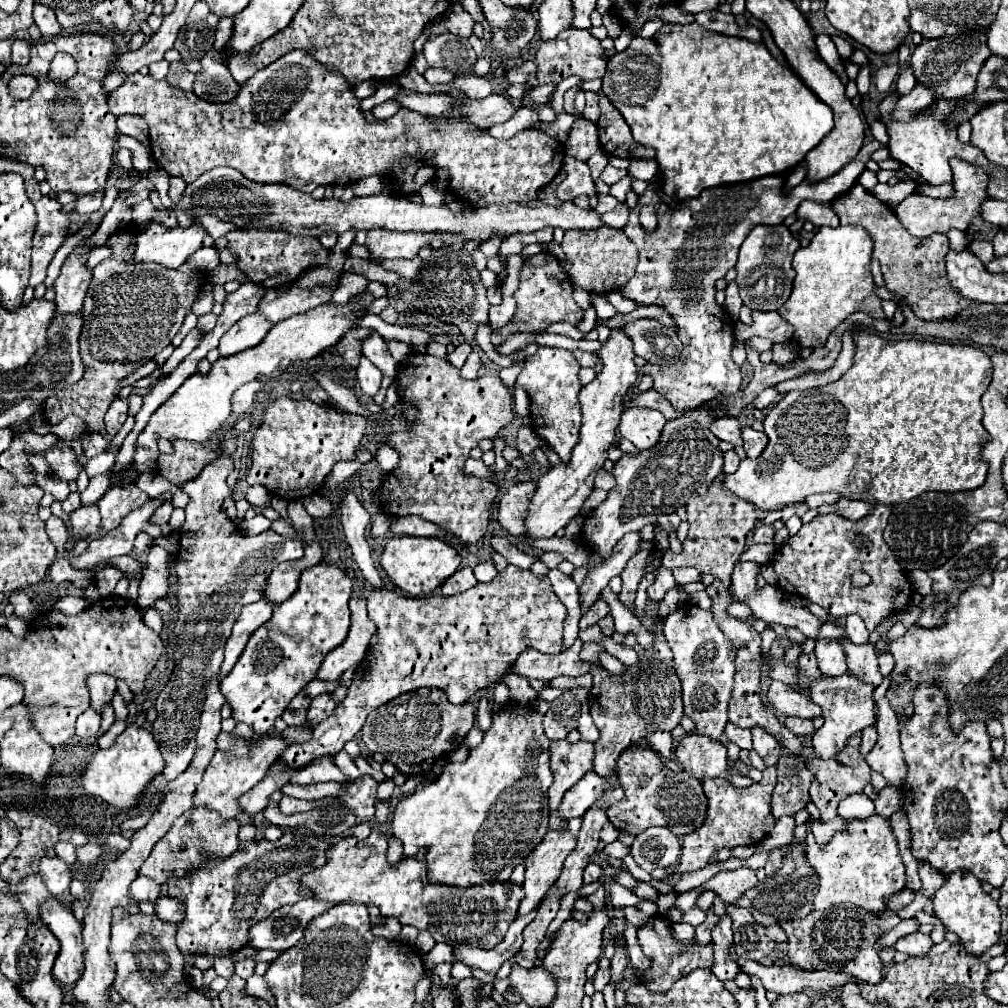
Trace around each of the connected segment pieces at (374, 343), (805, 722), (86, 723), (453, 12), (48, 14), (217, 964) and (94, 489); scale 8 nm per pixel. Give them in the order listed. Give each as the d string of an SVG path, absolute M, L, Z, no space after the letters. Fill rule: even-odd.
M376 331L364 339L362 353L366 353L366 359L370 359L382 371L384 377L390 377L390 379L398 377L398 361L390 355L388 343Z
M786 717L784 725L798 737L812 737L814 735L814 727L810 719L800 719L800 717Z
M94 709L84 711L76 721L76 735L80 737L92 737L100 731L100 713Z
M452 5L444 15L442 15L442 19L444 19L444 25L446 25L446 29L450 31L450 33L454 33L454 35L458 35L458 37L464 37L464 39L468 39L470 35L472 35L472 27L474 27L474 19L472 19L472 15L462 7L462 5Z
M40 3L34 5L34 21L36 21L36 25L44 37L56 37L62 31L60 23L56 21L54 11L48 9L46 5L40 5Z
M229 956L214 958L214 969L218 976L229 979L234 973L234 964L229 958Z
M108 475L92 477L90 483L88 483L88 487L80 493L82 503L84 503L84 505L92 505L92 503L96 503L96 501L98 501L98 499L100 499L112 485L114 485L114 481L110 481Z

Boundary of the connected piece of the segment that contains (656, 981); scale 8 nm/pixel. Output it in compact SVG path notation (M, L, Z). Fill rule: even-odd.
M660 915L650 917L648 923L638 929L638 945L642 947L644 955L652 961L652 965L648 969L644 969L644 973L638 975L638 981L654 993L666 993L680 977L690 973L692 969L698 969L698 967L710 969L714 965L714 943L698 945L694 939L692 941L674 939L670 921Z

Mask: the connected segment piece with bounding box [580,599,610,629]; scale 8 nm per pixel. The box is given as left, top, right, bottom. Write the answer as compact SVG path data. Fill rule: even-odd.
M598 599L598 601L582 615L582 619L580 619L580 629L586 629L586 627L598 623L598 621L600 621L602 617L606 617L608 613L610 613L608 603L606 603L604 599Z

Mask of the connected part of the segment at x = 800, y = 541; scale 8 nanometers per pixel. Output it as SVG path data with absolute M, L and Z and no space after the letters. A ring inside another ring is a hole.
M874 505L872 511L862 519L862 521L846 521L838 513L828 513L828 515L818 515L810 523L802 525L802 529L790 537L786 545L782 545L772 561L772 567L778 575L778 587L786 593L796 593L812 603L822 605L832 617L846 617L850 613L856 613L864 619L866 629L872 631L884 617L896 613L898 609L906 609L912 601L912 585L906 575L906 571L898 565L894 553L890 553L890 547L882 539L882 531L888 525L890 517L890 505ZM856 571L864 571L872 577L870 585L866 587L854 587L852 585L852 575Z

